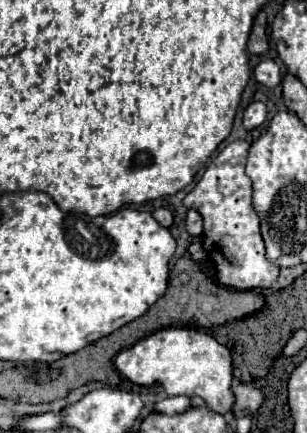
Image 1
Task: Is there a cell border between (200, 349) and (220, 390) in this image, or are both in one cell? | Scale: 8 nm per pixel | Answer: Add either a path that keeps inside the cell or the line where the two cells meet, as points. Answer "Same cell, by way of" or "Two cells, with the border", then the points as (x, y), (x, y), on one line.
Same cell, by way of (211, 351)

